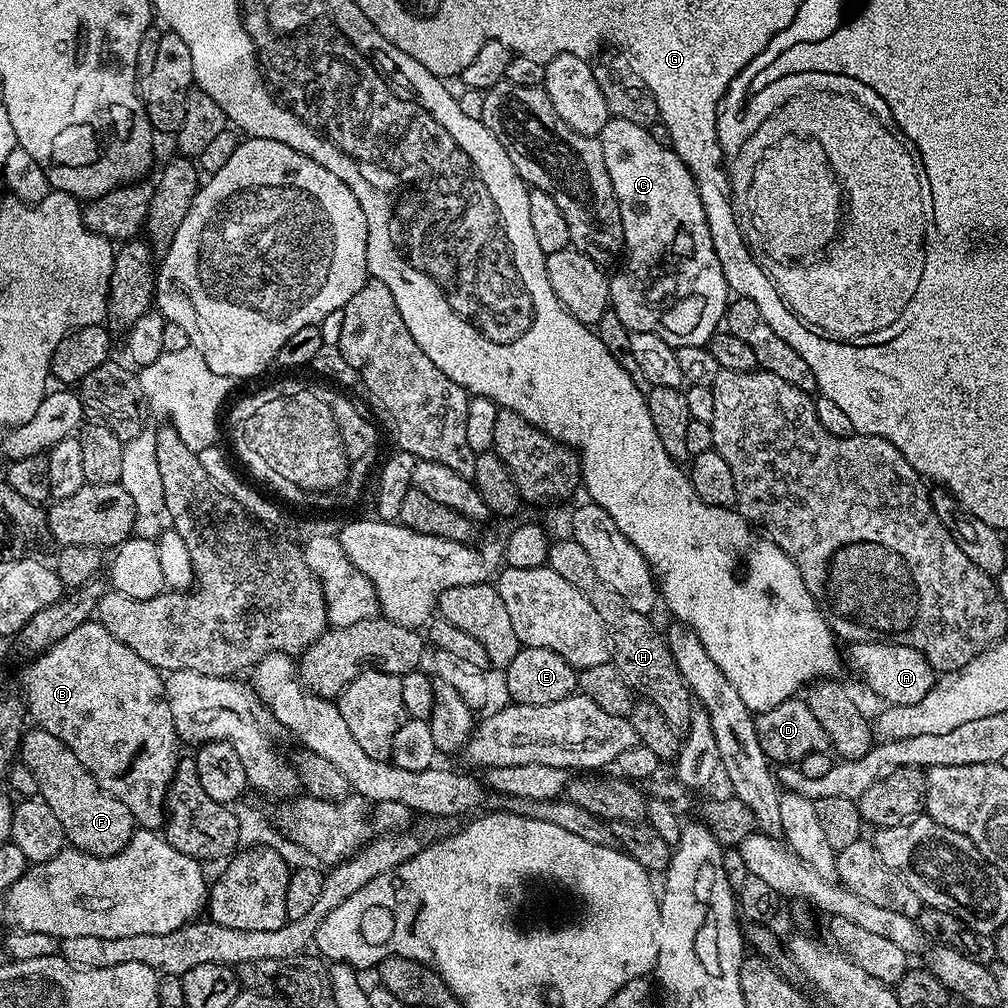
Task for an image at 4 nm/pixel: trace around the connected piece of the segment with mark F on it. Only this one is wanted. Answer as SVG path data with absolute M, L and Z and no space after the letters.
M37 727L25 731L24 739L20 742L18 756L22 763L33 772L34 778L38 781L39 799L44 800L46 806L50 806L50 810L54 810L54 818L58 818L58 822L62 822L64 839L71 847L91 856L113 856L128 845L134 831L134 821L130 810L126 810L126 806L122 806L122 802L118 802L118 798L114 798L109 792L102 790L98 786L98 782L86 770L86 766L82 766L82 762L78 762L78 758L74 758L72 751L61 740L54 738L54 734Z

